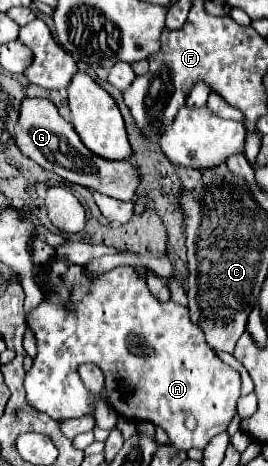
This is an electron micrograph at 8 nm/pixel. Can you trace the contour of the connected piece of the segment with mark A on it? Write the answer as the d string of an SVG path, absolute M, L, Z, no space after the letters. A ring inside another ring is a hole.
M49 258L45 264L43 264L43 270L41 270L41 280L43 280L43 290L45 290L45 298L41 300L41 304L29 314L27 318L27 326L31 328L35 340L37 340L37 358L31 366L31 370L25 374L25 380L23 380L23 388L25 388L25 400L27 404L37 410L37 412L45 412L47 416L51 416L53 420L57 422L63 422L67 418L79 418L79 416L93 416L95 414L95 404L97 400L103 400L107 402L119 416L127 418L127 420L145 420L145 422L151 422L159 428L163 428L167 434L169 434L169 440L171 440L171 446L175 446L177 450L191 450L191 448L205 448L209 444L209 440L219 434L219 432L225 432L233 414L235 414L235 404L237 404L237 398L241 396L239 394L239 388L241 388L241 378L239 378L239 372L235 368L231 368L229 364L221 362L215 352L209 348L209 344L205 342L205 334L203 330L191 322L189 318L189 310L175 304L175 302L159 302L147 288L145 280L137 274L135 268L131 266L119 266L119 268L113 268L109 272L103 272L103 274L95 274L93 278L87 276L87 268L85 266L79 266L79 264L73 264L69 260L63 260L63 258ZM85 362L91 362L95 366L101 368L103 376L105 376L105 388L99 392L99 394L91 394L79 374L77 374L77 366L79 364L85 364Z

